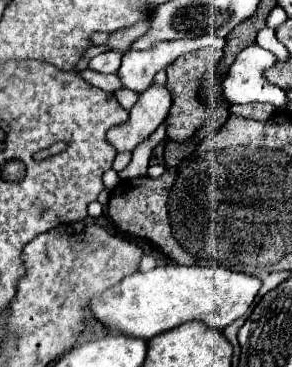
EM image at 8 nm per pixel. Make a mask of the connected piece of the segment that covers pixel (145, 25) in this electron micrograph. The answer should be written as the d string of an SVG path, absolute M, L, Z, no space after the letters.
M146 19L146 21L140 21L138 25L134 25L132 29L120 29L120 31L114 31L112 35L110 35L110 39L108 39L108 47L110 49L114 49L114 51L128 51L128 47L130 47L130 43L132 41L136 41L138 37L142 37L144 33L148 33L150 31L150 23L152 23L152 19Z

